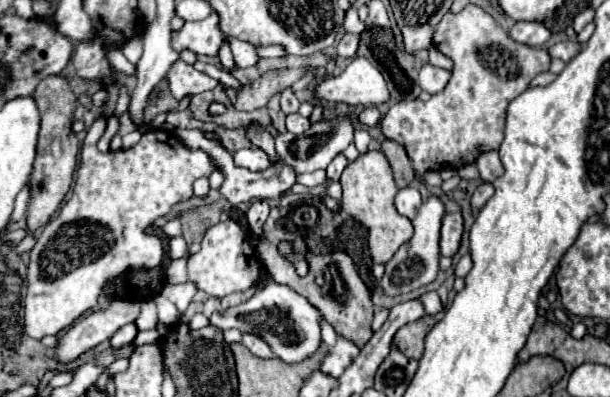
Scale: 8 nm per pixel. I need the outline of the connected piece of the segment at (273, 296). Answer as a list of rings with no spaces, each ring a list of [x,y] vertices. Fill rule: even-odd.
[[[268,281],[260,291],[254,293],[252,299],[226,309],[224,313],[214,313],[210,323],[222,331],[236,327],[242,333],[258,335],[284,363],[302,363],[318,351],[322,341],[322,313],[314,305],[310,305],[310,301],[304,295],[298,295],[294,289],[278,285],[274,281]]]

